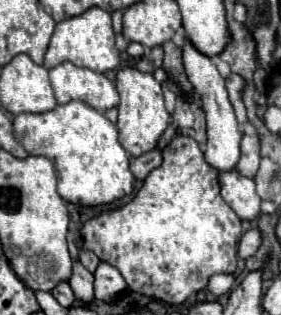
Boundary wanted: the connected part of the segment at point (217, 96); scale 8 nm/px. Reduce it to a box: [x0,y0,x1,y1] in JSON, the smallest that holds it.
[183,42,241,170]

